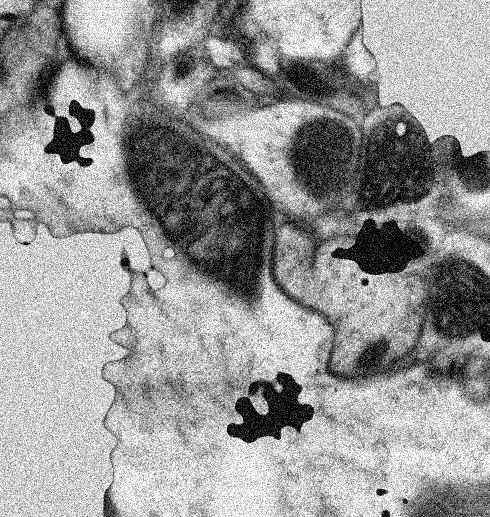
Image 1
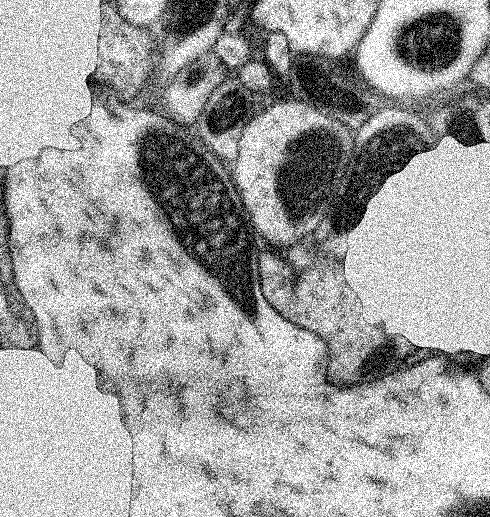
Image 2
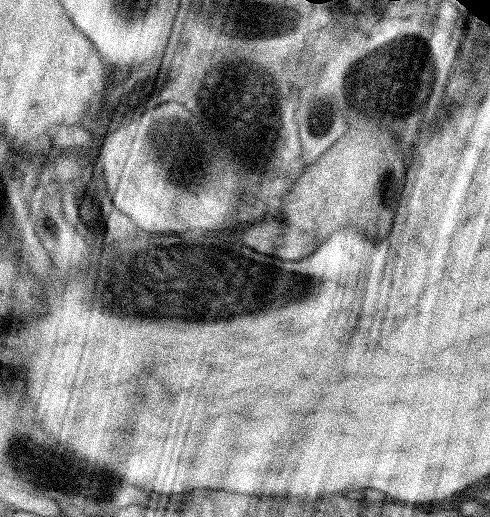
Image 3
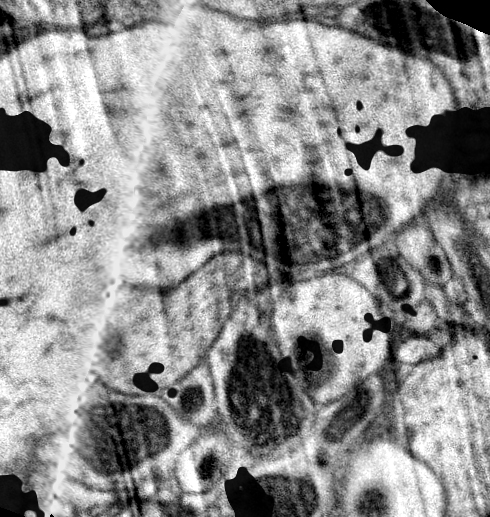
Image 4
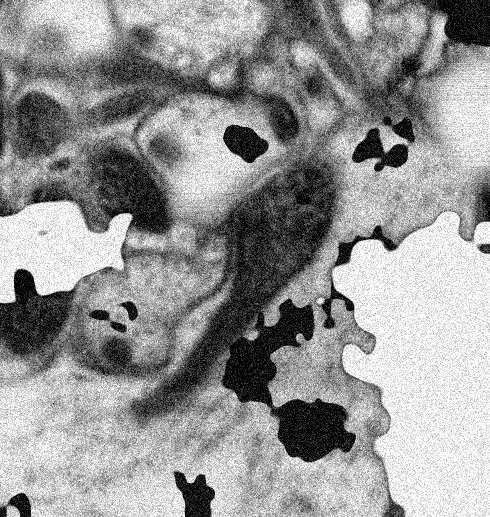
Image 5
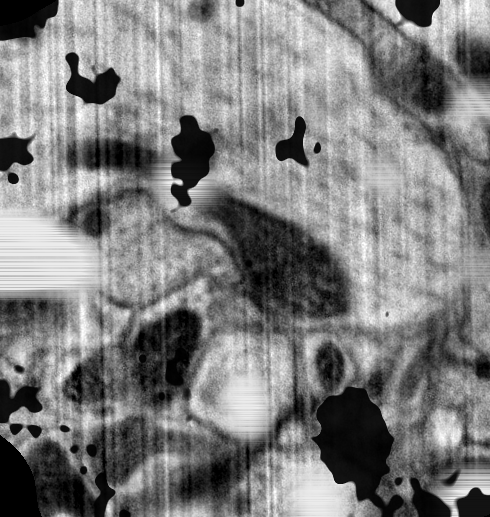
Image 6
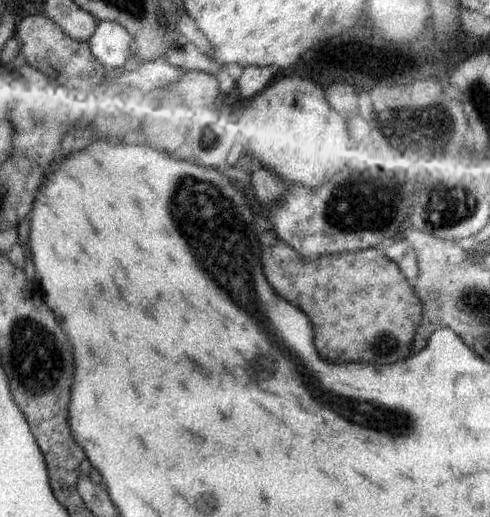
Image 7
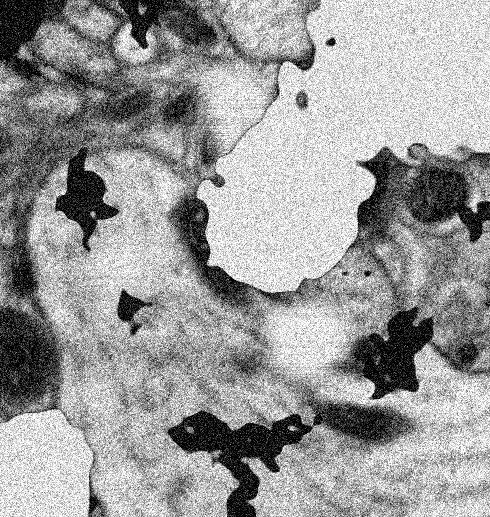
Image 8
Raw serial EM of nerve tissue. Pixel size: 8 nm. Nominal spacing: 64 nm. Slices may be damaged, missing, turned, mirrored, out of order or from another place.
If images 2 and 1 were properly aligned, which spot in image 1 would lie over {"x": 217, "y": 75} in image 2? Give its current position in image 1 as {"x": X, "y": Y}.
{"x": 201, "y": 73}

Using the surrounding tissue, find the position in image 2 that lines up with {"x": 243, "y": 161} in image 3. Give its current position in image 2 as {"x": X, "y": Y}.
{"x": 331, "y": 218}

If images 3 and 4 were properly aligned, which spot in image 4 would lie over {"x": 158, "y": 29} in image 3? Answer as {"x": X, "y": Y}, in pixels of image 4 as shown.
{"x": 347, "y": 472}

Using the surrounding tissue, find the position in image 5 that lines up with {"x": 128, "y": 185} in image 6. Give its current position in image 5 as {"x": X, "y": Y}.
{"x": 159, "y": 371}

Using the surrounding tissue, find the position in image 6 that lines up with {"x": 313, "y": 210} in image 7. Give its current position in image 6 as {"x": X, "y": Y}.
{"x": 209, "y": 315}

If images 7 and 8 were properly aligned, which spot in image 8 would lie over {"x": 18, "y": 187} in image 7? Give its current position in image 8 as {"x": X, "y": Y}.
{"x": 18, "y": 171}

